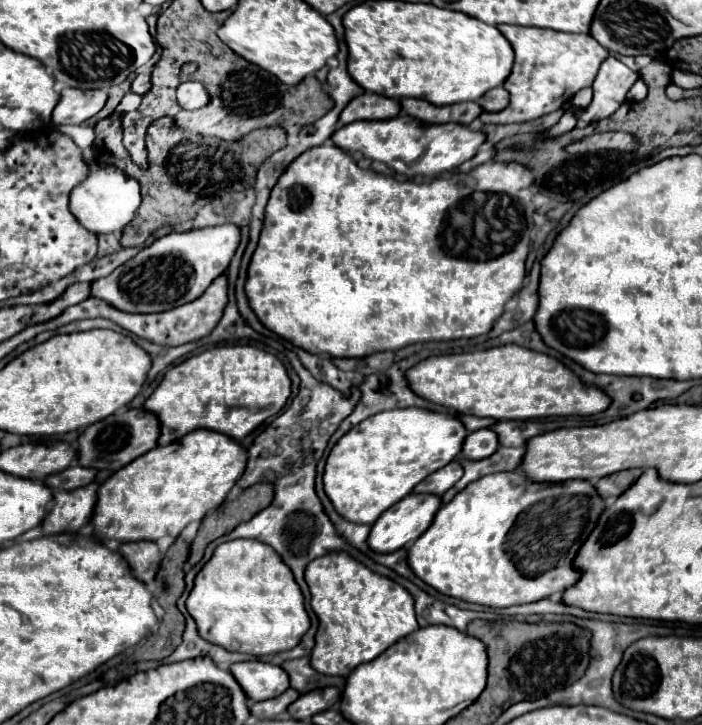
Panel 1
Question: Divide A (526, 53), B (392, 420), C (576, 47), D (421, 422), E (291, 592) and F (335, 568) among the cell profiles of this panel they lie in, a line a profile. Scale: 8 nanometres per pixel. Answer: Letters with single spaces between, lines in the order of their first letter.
A C
B D
E
F

